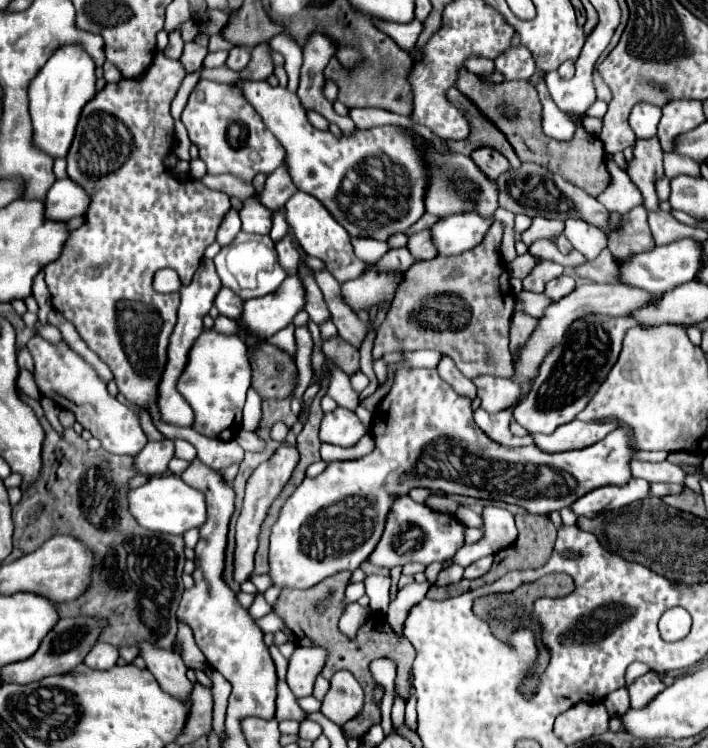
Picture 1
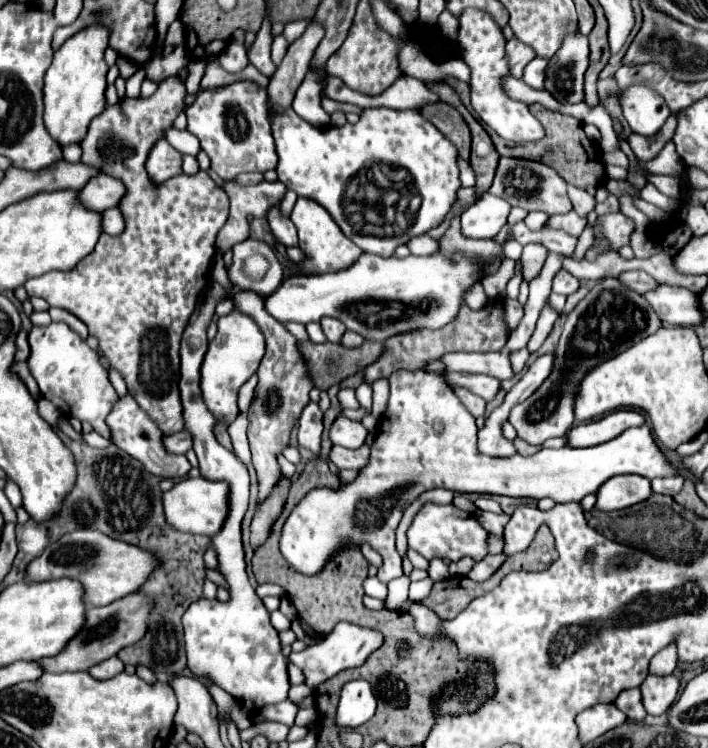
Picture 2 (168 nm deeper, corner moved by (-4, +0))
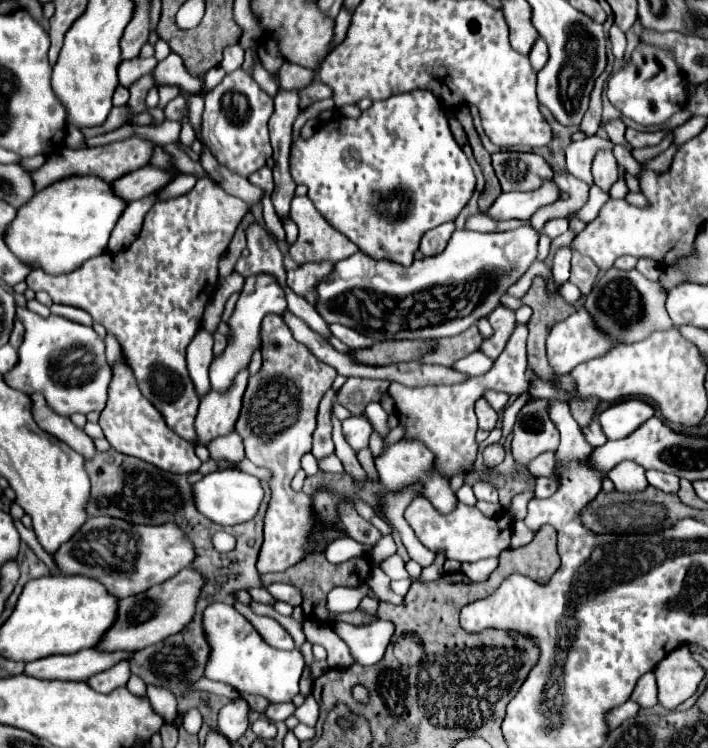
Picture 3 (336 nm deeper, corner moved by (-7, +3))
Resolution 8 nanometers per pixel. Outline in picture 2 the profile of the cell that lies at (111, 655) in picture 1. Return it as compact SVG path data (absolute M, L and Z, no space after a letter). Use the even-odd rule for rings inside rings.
M110 657L110 659L94 665L92 669L88 669L88 673L90 673L94 679L102 679L102 681L112 679L112 677L116 677L116 675L122 673L122 671L124 671L124 663L122 663L118 657Z

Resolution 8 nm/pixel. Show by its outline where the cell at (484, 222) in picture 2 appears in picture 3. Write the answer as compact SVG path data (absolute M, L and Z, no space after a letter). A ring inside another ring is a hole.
M547 182L543 184L543 188L535 190L535 192L503 192L493 206L487 210L487 214L495 220L511 220L511 218L519 218L519 220L527 220L531 218L531 214L545 204L551 204L559 200L559 188L555 182Z

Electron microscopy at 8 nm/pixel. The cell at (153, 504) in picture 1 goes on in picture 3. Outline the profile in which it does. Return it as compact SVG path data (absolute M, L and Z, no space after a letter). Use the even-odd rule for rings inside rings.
M215 470L203 476L197 484L193 484L195 508L205 518L215 520L215 524L221 524L221 526L233 526L233 524L251 520L261 500L263 500L263 488L259 486L259 480L241 470Z

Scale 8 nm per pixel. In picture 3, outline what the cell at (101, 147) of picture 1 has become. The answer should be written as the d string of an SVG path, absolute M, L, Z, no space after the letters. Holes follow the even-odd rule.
M201 176L187 194L155 202L155 206L145 214L137 240L127 250L103 252L69 274L51 276L41 268L33 268L25 278L31 290L43 290L53 298L53 302L81 308L89 312L95 322L103 324L105 330L117 338L123 356L137 378L141 394L159 408L167 426L189 442L195 438L193 420L197 416L199 398L185 368L185 348L199 330L205 304L217 288L219 258L225 254L237 224L247 212L249 210L243 200L223 192L223 188L219 188L219 184L215 184L209 176Z

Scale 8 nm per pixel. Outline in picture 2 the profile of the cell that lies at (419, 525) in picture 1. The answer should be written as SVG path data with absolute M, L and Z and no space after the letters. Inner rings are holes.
M426 503L416 513L410 529L408 529L408 545L416 549L426 559L448 557L452 561L460 561L464 557L472 557L474 561L482 561L488 555L488 531L478 523L478 519L456 505L438 505Z

